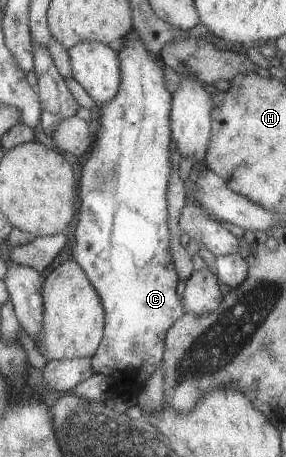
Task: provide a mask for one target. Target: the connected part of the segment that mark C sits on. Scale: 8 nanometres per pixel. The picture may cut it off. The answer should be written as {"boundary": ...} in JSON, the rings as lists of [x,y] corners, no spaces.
{"boundary":[[[133,29],[123,37],[123,46],[116,51],[120,85],[110,101],[100,105],[96,137],[88,159],[80,169],[77,182],[77,221],[74,226],[72,259],[80,266],[96,290],[104,310],[103,336],[92,354],[93,373],[111,379],[109,397],[136,399],[144,382],[162,362],[164,338],[168,328],[185,309],[176,295],[179,278],[170,253],[167,226],[166,188],[172,171],[170,159],[170,118],[172,89],[164,80],[160,56],[150,53]]]}

